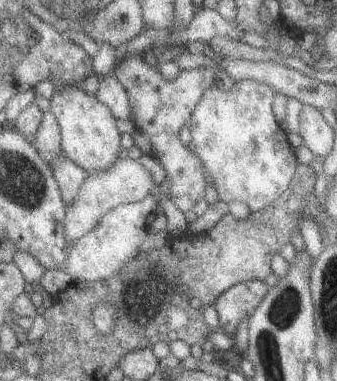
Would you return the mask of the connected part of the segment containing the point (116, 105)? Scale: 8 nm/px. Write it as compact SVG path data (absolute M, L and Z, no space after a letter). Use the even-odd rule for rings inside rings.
M106 74L98 80L98 88L94 96L98 102L102 102L110 110L114 118L122 118L122 120L132 118L130 108L128 108L128 94L112 74Z

